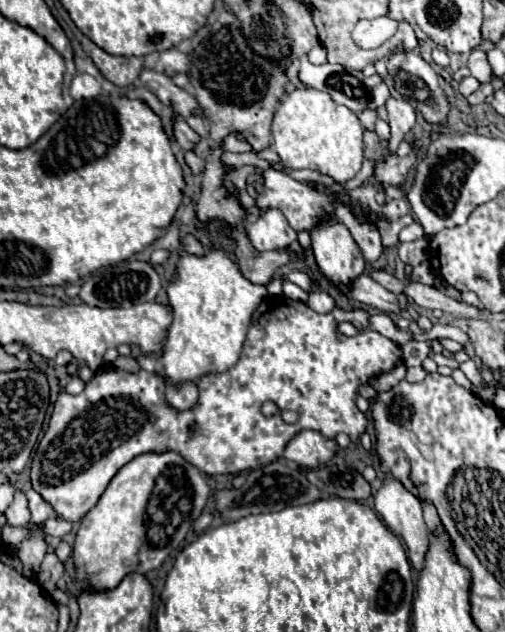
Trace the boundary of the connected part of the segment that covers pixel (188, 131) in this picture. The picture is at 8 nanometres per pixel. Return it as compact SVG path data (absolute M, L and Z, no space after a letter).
M175 115L173 119L171 119L171 137L179 143L179 147L183 149L183 151L191 151L197 143L199 143L199 135L185 123L185 119L183 117L179 117L179 115Z

